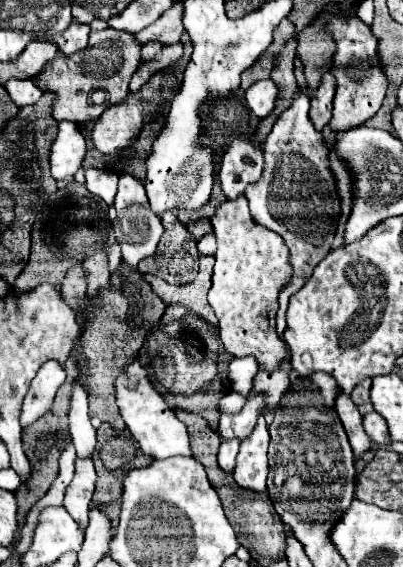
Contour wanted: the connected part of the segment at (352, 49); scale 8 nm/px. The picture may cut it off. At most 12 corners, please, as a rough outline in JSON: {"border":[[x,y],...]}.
{"border":[[333,17],[337,79],[329,127],[379,111],[387,91],[377,39],[357,17]]}

